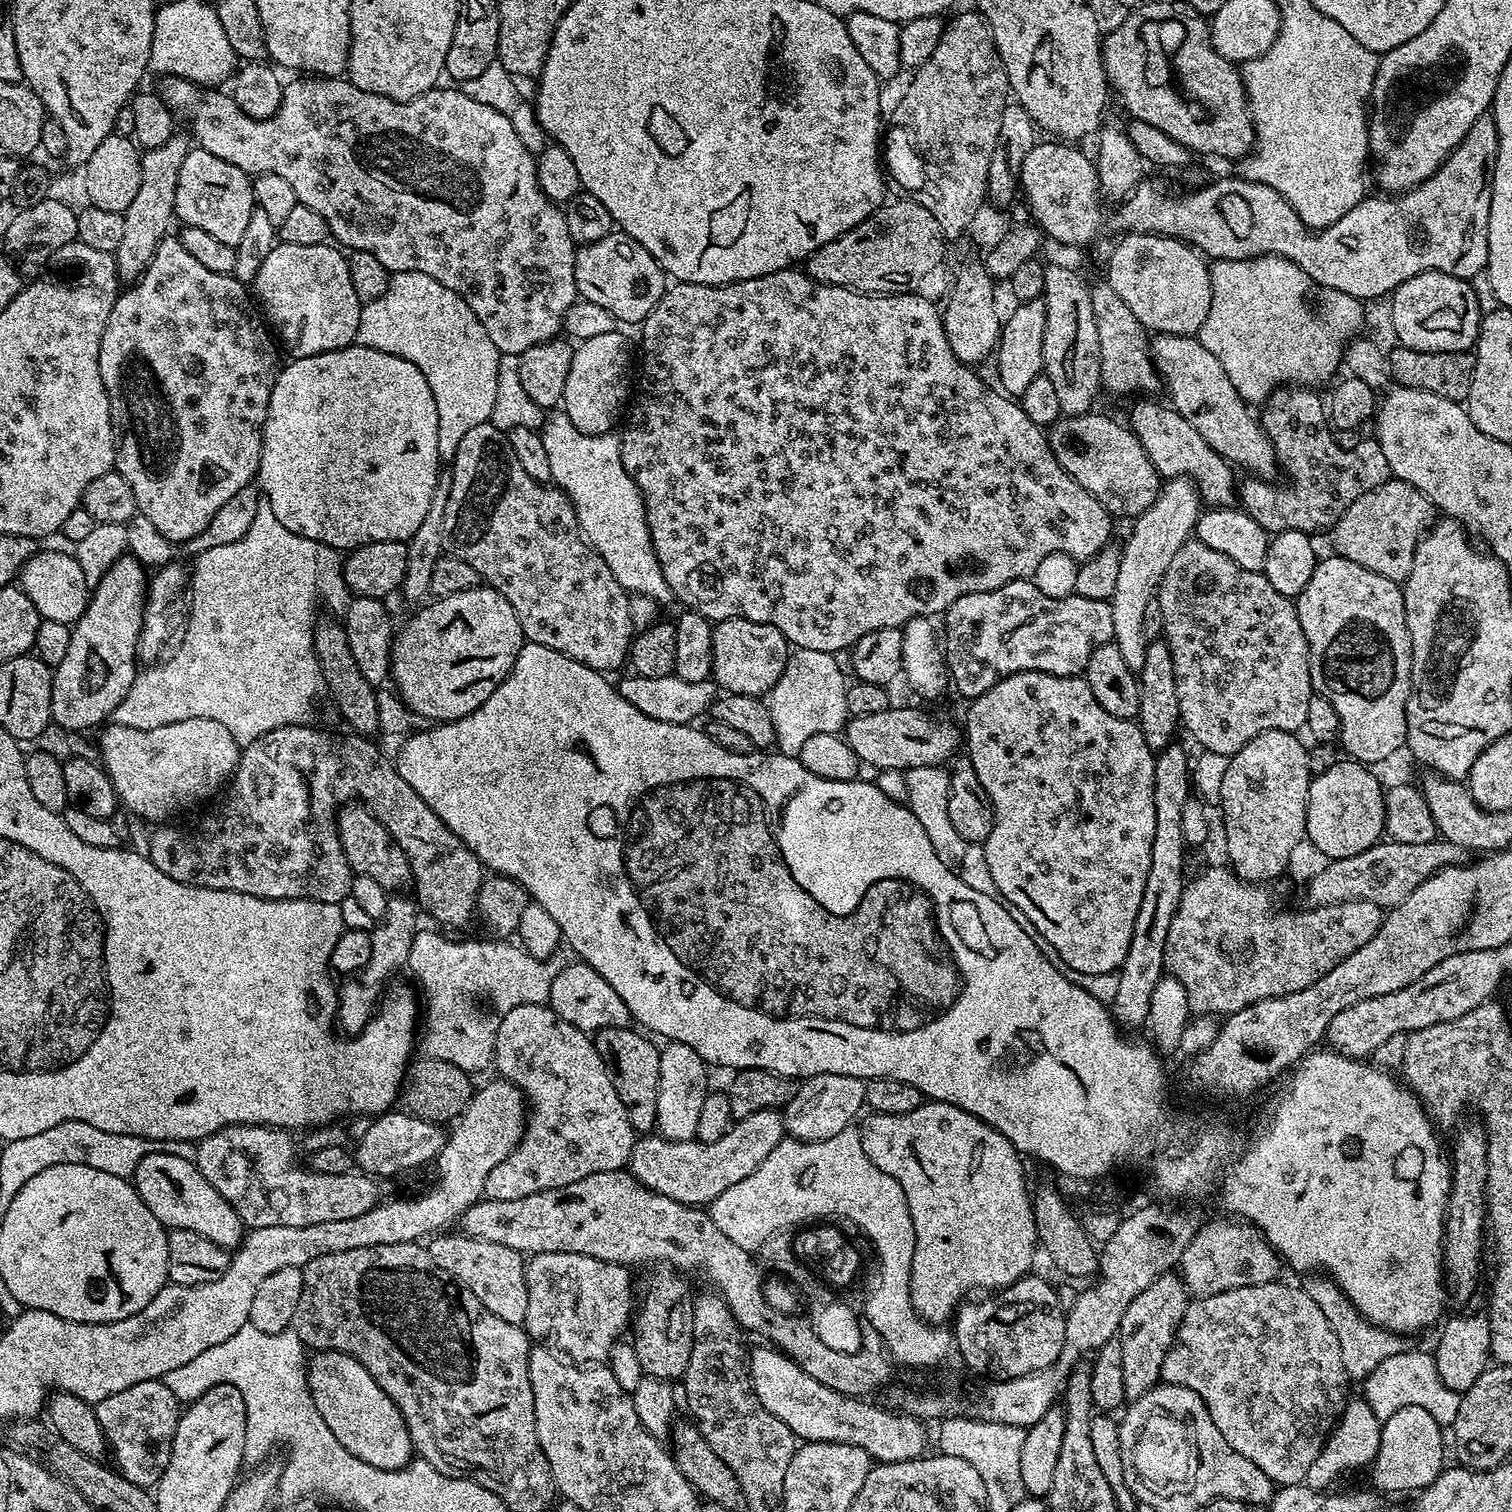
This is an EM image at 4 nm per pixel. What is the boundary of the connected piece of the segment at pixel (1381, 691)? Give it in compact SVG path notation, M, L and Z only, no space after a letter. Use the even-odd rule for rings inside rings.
M1329 554L1316 565L1314 574L1310 574L1310 582L1306 582L1306 590L1295 597L1294 603L1298 610L1298 622L1302 622L1302 630L1306 634L1308 643L1308 657L1310 658L1310 678L1315 695L1326 698L1330 706L1338 713L1340 723L1339 747L1344 747L1349 757L1359 760L1365 766L1377 766L1383 760L1388 760L1399 748L1405 747L1408 739L1406 730L1406 702L1412 689L1412 643L1406 626L1406 606L1404 605L1404 590L1401 585L1390 582L1390 578L1382 578L1382 574L1374 574L1374 570L1366 570L1366 566L1358 566L1358 562L1350 562L1344 556Z

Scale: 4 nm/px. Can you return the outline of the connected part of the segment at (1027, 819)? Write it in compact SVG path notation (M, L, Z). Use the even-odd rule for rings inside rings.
M1019 672L1002 678L997 684L990 686L986 694L975 697L969 704L972 705L968 708L968 728L966 724L966 754L990 798L992 812L996 815L990 838L983 845L986 850L986 867L994 877L997 893L1035 929L1039 939L1049 949L1052 947L1056 951L1055 959L1065 969L1082 974L1116 972L1126 958L1126 950L1130 950L1134 918L1138 918L1138 906L1142 906L1142 890L1146 890L1146 874L1150 874L1148 850L1154 846L1156 758L1150 746L1146 746L1146 738L1142 738L1139 723L1106 714L1106 710L1098 706L1098 698L1094 698L1083 675L1051 676L1045 672Z

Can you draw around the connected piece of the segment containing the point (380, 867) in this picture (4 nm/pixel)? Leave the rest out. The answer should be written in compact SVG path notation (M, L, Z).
M349 802L339 809L336 817L336 829L342 842L342 850L350 862L353 873L357 877L365 876L368 880L373 880L380 888L385 888L388 894L396 894L404 887L409 887L412 880L412 867L408 865L408 856L394 842L391 832L378 822L378 818L373 812L360 802Z

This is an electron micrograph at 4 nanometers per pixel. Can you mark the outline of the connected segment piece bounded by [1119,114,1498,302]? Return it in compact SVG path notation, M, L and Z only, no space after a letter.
M1490 114L1480 116L1474 122L1474 126L1470 126L1470 130L1466 130L1466 138L1462 138L1459 146L1452 151L1446 158L1446 162L1442 162L1440 169L1435 172L1430 178L1426 178L1414 188L1409 188L1407 192L1396 194L1380 194L1380 197L1365 195L1364 199L1358 202L1358 206L1354 206L1354 210L1350 210L1350 214L1342 214L1342 218L1338 218L1338 222L1334 222L1330 226L1319 230L1307 228L1302 222L1302 218L1298 218L1298 214L1294 210L1294 206L1290 206L1290 202L1286 202L1286 198L1282 198L1282 194L1278 194L1278 190L1274 190L1265 184L1259 184L1253 180L1243 178L1235 178L1236 180L1216 180L1213 184L1208 184L1205 188L1200 188L1197 192L1188 192L1185 196L1171 196L1168 193L1168 188L1164 184L1159 184L1156 180L1145 178L1140 181L1140 184L1134 191L1119 205L1120 208L1120 224L1124 230L1133 232L1154 232L1158 236L1173 236L1175 240L1183 240L1185 244L1199 250L1205 257L1215 260L1228 259L1254 259L1256 256L1276 255L1281 260L1289 260L1294 262L1309 275L1315 285L1322 284L1323 289L1332 289L1341 291L1342 294L1352 295L1356 300L1361 302L1369 302L1368 300L1376 300L1379 296L1387 297L1393 293L1395 289L1406 282L1407 279L1414 275L1422 274L1423 272L1440 271L1442 274L1453 275L1454 278L1460 278L1471 281L1474 276L1483 273L1488 266L1488 231L1490 230L1490 198L1492 197L1492 171L1496 165L1496 155L1498 154L1498 126L1494 122L1494 118Z

